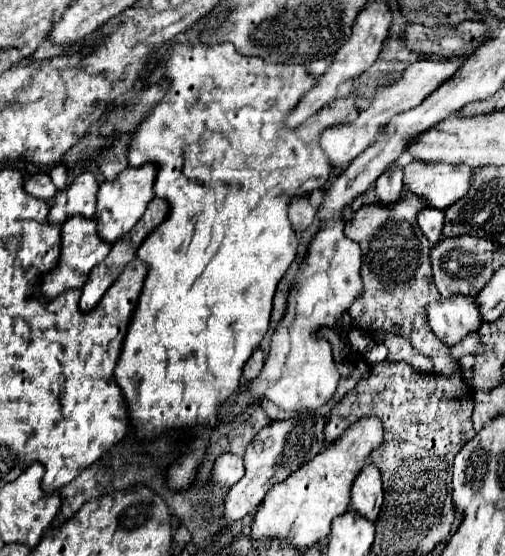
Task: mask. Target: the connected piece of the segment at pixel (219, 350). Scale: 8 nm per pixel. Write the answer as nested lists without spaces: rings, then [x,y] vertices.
[[[195,23],[193,27],[179,33],[175,39],[171,39],[167,45],[163,45],[161,49],[157,49],[157,53],[153,53],[149,57],[147,69],[141,75],[143,87],[151,87],[155,83],[161,83],[163,79],[167,79],[169,87],[173,89],[173,101],[159,103],[153,109],[153,113],[145,121],[141,121],[139,129],[135,131],[135,137],[131,139],[129,149],[127,149],[127,161],[129,161],[131,167],[141,167],[145,163],[155,163],[157,165],[155,196],[167,199],[169,205],[171,205],[171,211],[169,211],[167,219],[143,241],[143,245],[137,251],[137,257],[149,265],[149,273],[147,273],[147,279],[145,279],[145,285],[143,285],[143,293],[139,297],[139,305],[137,305],[137,309],[133,313],[133,319],[129,323],[129,329],[127,329],[127,337],[125,337],[125,343],[123,343],[123,353],[121,353],[121,359],[119,359],[117,369],[115,369],[115,379],[117,379],[117,385],[121,387],[121,391],[125,395],[129,415],[131,415],[131,427],[139,437],[155,437],[163,431],[173,431],[173,429],[183,429],[183,431],[189,431],[189,433],[195,435],[191,441],[187,441],[189,443],[189,447],[185,447],[187,453],[181,453],[181,459],[167,469],[167,485],[171,489],[185,489],[195,481],[197,469],[199,469],[199,465],[205,457],[207,445],[209,445],[209,437],[211,437],[209,425],[217,423],[219,407],[233,393],[239,391],[243,365],[267,333],[275,287],[277,287],[279,279],[285,275],[285,271],[289,269],[289,265],[293,263],[293,259],[297,255],[295,229],[287,219],[289,203],[295,197],[311,195],[315,189],[325,189],[325,185],[331,177],[331,171],[333,171],[331,161],[327,159],[327,155],[319,147],[321,133],[327,127],[351,123],[359,115],[359,109],[355,105],[355,93],[351,93],[349,97],[335,99],[327,107],[323,107],[323,111],[319,113],[319,121],[303,121],[303,125],[299,125],[299,127],[289,127],[287,125],[287,115],[297,107],[297,103],[303,99],[303,95],[311,87],[315,87],[315,83],[317,83],[317,79],[309,73],[309,69],[303,67],[303,65],[271,65],[271,63],[265,63],[261,57],[241,55],[229,43],[203,45],[201,39],[199,39],[201,29],[203,29],[203,25]]]

